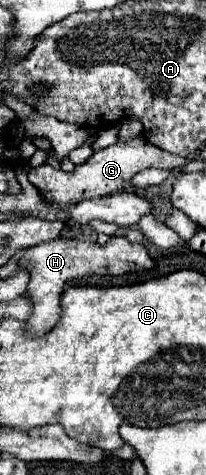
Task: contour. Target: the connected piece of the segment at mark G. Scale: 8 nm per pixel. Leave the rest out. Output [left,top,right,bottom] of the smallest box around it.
[30,138,188,208]

